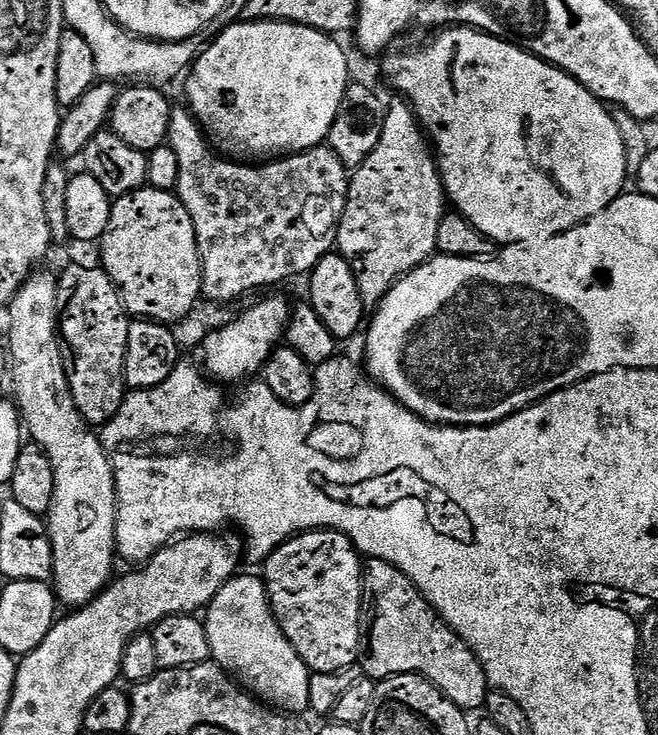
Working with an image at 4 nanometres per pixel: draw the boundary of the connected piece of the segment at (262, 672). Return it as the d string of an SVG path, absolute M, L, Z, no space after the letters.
M237 574L228 580L226 586L222 586L222 590L208 604L203 621L206 638L210 642L212 651L211 659L225 672L235 677L251 695L265 705L285 714L304 714L309 711L310 669L302 662L302 658L280 629L276 615L272 613L272 604L268 600L268 588L259 575Z

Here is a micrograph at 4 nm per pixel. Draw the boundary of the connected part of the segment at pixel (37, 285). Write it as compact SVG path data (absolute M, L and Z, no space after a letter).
M44 270L33 271L32 275L28 277L28 281L20 287L15 299L12 300L10 305L10 311L12 311L12 333L9 334L6 344L10 349L10 380L11 383L16 383L16 396L14 395L14 400L19 407L23 427L26 429L31 443L38 444L40 449L48 455L52 463L52 469L54 470L54 498L52 499L52 509L49 510L46 517L46 527L48 530L48 537L52 543L52 557L54 558L51 583L54 585L57 601L59 601L63 607L65 604L65 609L75 610L83 608L85 604L88 604L100 592L103 592L114 576L114 571L112 572L112 563L117 563L118 560L118 553L116 550L116 479L112 473L112 464L108 460L108 451L104 449L101 437L97 435L97 433L96 436L92 433L95 431L93 431L90 425L84 420L84 415L76 408L76 403L72 397L70 382L68 381L68 369L66 367L66 352L62 347L62 337L58 327L58 313L62 308L62 297L58 287L57 277L55 275L52 277L48 272L40 271Z

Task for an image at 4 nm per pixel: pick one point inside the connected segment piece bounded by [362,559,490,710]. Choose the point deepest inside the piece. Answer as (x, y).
(407, 637)

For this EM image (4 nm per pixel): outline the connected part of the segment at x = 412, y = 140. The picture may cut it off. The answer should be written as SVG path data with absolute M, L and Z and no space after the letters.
M396 98L392 105L389 103L384 109L382 138L378 138L374 154L370 154L370 158L366 158L366 162L362 162L362 166L351 173L346 210L336 231L336 248L339 255L352 265L352 273L356 276L365 305L379 305L393 284L437 255L438 226L446 214L444 204L444 182L440 179L438 161L426 139L426 133L412 111L411 104Z

